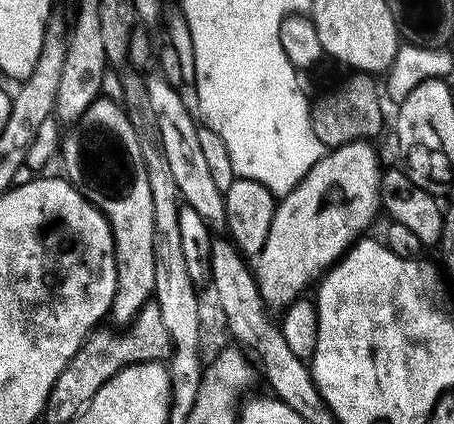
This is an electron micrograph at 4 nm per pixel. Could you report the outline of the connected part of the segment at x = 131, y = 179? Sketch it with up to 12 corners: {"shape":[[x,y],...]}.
{"shape":[[124,107],[63,134],[63,176],[108,221],[111,320],[154,297],[154,199]]}

